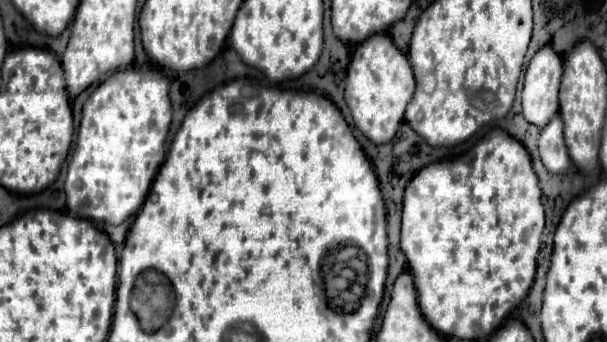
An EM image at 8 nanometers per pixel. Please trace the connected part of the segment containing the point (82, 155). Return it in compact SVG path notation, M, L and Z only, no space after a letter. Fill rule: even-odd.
M126 68L100 84L84 104L78 140L68 162L64 190L70 214L112 226L134 216L164 162L170 118L168 80L160 72Z

